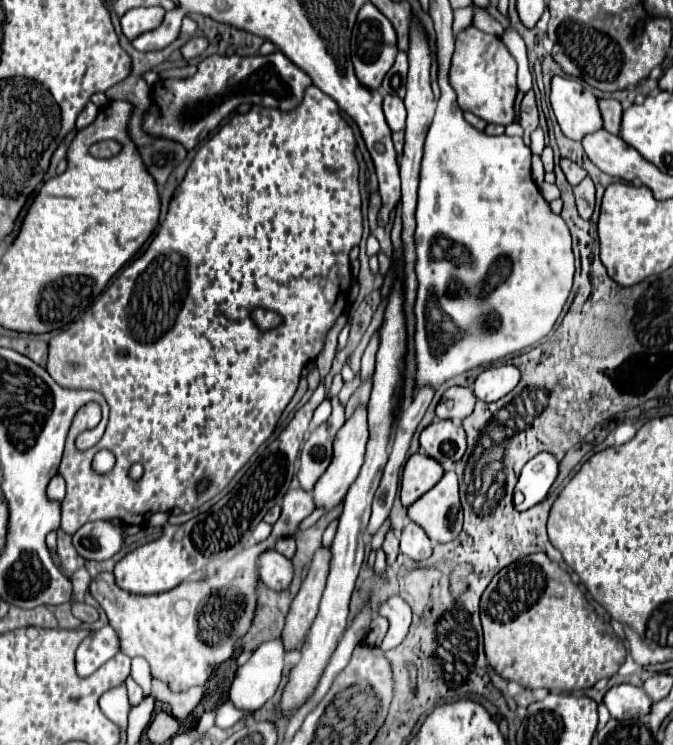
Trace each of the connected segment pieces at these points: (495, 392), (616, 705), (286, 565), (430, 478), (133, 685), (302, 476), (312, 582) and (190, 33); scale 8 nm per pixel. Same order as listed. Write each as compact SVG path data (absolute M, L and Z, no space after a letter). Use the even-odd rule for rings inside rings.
M498 366L484 370L474 382L476 398L484 402L496 402L498 398L506 396L520 380L520 372L516 366Z
M618 684L606 692L604 706L608 708L612 718L630 720L630 718L638 718L640 714L648 714L652 700L638 686Z
M268 548L258 556L256 568L262 582L272 590L284 590L292 580L292 562L274 548Z
M418 452L410 456L402 472L402 492L400 492L402 504L404 506L414 504L422 494L432 490L442 476L444 468L434 458L428 458L428 454Z
M130 676L126 679L125 683L130 704L133 706L138 705L143 699L141 687Z
M338 398L331 399L332 416L326 424L322 424L318 430L310 434L310 438L304 442L300 452L300 470L298 480L304 490L312 490L316 480L324 474L324 470L330 464L332 458L332 442L336 432L344 424L344 408L338 404Z
M320 546L312 558L308 576L304 578L302 588L296 594L296 598L290 606L290 612L286 616L286 626L282 632L286 652L296 648L304 640L304 636L308 634L308 630L318 614L318 604L320 604L320 598L322 598L322 592L326 586L330 560L332 560L330 548Z
M184 16L184 20L182 20L182 34L180 34L180 38L182 38L182 40L194 38L194 36L196 36L196 30L198 30L198 24L196 24L192 18Z

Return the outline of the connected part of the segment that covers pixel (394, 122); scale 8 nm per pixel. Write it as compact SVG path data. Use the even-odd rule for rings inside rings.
M396 94L384 96L384 114L386 114L386 122L392 132L398 132L404 128L406 108L404 108L404 102L400 96L396 96Z

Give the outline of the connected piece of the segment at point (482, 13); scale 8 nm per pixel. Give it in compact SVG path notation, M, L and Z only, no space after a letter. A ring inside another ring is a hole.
M472 6L474 8L474 16L472 16L472 24L476 26L476 28L480 28L480 30L484 30L484 32L490 32L490 34L496 34L496 36L500 36L502 34L502 24L496 20L496 18L492 18L486 10L482 10L482 8L476 8L476 6Z

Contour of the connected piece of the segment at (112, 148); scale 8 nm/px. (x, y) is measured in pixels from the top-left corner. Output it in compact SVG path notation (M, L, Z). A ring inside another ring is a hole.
M102 140L90 146L90 154L96 158L112 158L122 150L122 146L116 140Z

